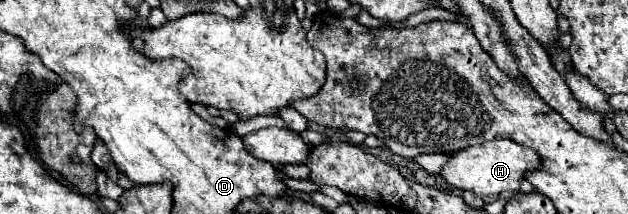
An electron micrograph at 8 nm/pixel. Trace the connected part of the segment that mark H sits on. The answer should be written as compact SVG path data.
M493 139L481 145L473 145L449 155L449 161L439 171L439 175L453 187L463 191L473 191L479 197L503 195L519 191L519 183L525 171L539 167L539 155L511 139Z

